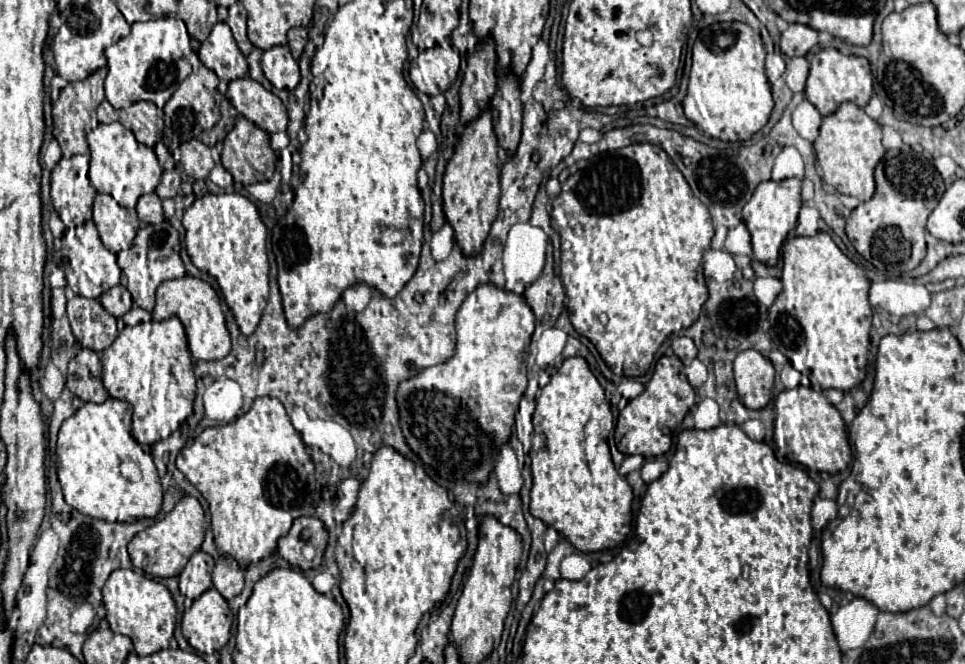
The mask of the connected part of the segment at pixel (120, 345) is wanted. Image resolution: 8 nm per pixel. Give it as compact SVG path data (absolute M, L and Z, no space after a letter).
M177 317L167 321L147 321L133 327L125 327L119 337L107 347L101 355L103 363L103 385L111 397L127 401L133 411L133 437L141 445L153 445L169 437L173 431L181 427L181 423L193 413L193 399L195 399L195 375L193 375L193 361L187 347L187 337L183 323Z

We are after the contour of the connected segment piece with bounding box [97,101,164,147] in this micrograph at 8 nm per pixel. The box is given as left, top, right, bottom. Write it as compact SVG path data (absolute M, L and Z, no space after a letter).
M103 101L97 107L97 119L101 123L120 122L125 128L133 131L133 135L141 143L149 147L155 147L155 143L163 135L163 111L150 101L133 103L131 107L124 110L113 109L109 101Z

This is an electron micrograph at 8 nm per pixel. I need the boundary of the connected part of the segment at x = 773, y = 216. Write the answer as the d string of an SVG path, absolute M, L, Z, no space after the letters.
M783 179L783 181L763 181L755 189L751 201L743 207L743 221L751 233L751 245L753 245L753 259L775 265L779 259L779 249L787 237L789 231L797 225L797 215L801 209L801 181L799 179Z

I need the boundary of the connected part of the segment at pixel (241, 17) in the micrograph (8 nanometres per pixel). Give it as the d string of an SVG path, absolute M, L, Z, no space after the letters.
M239 1L229 7L227 25L233 31L233 37L235 37L237 45L239 45L239 49L241 49L241 53L249 55L251 49L253 49L253 45L251 45L251 41L247 37L247 11L245 11L245 7Z

